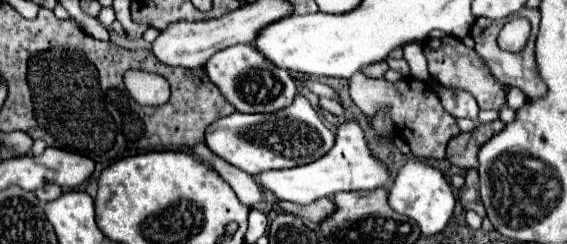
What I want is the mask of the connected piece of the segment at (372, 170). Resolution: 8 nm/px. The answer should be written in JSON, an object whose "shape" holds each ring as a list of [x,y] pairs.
{"shape":[[[342,122],[336,132],[336,144],[332,150],[322,156],[320,160],[288,170],[268,170],[262,172],[258,178],[258,184],[262,190],[272,190],[280,200],[290,200],[296,204],[310,204],[322,196],[334,196],[342,190],[376,190],[386,188],[390,182],[390,170],[388,166],[376,158],[370,148],[368,140],[364,136],[364,130],[358,122]]]}

